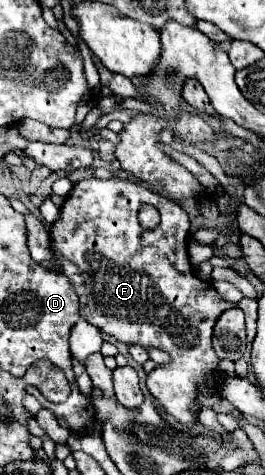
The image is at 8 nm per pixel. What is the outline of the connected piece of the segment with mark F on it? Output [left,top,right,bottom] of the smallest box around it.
[51,179,235,427]

